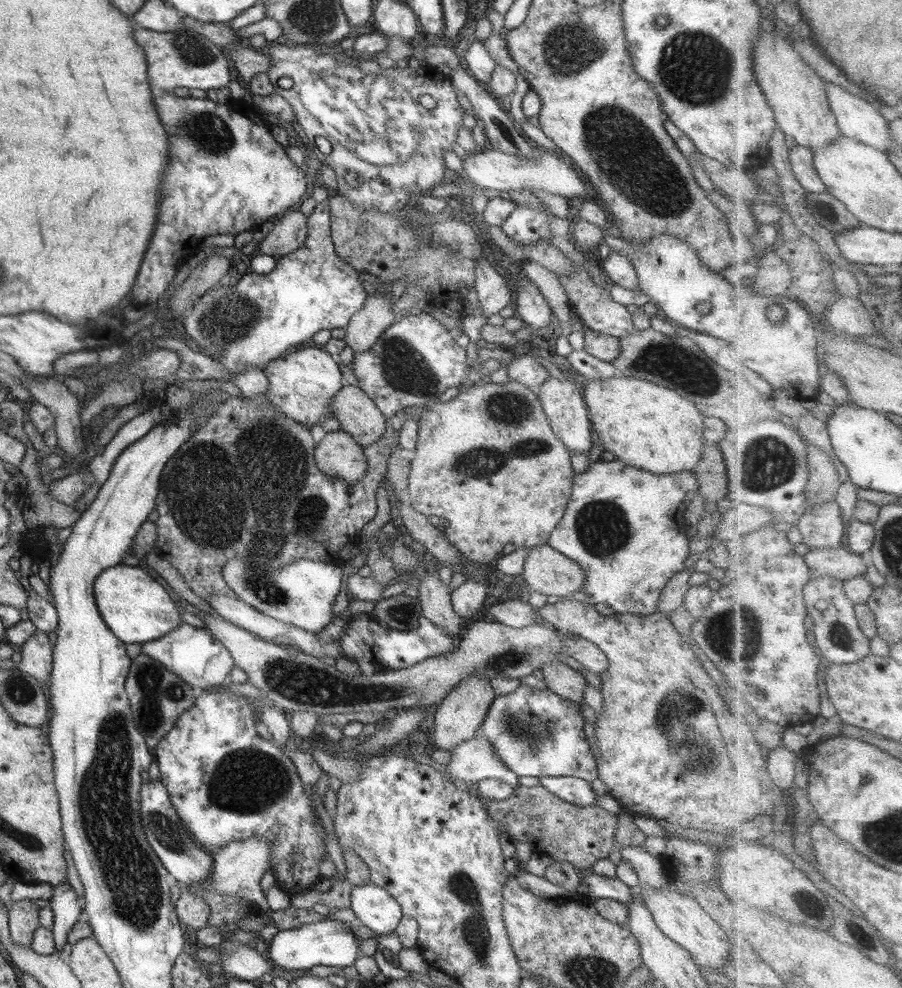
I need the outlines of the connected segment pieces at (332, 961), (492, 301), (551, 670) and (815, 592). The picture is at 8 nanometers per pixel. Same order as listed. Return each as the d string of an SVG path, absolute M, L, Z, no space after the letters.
M332 915L321 921L301 925L299 928L280 930L273 937L270 948L264 951L272 959L276 967L288 970L312 969L314 966L351 967L355 964L360 952L360 942L352 929L342 920L334 919Z
M478 258L476 261L479 266L475 269L475 285L473 287L475 288L476 296L478 296L478 300L480 301L483 316L487 318L492 316L492 314L500 312L502 308L513 305L515 292L514 287L510 284L509 280L504 278L502 274L498 274L486 258Z
M559 662L544 664L540 668L547 688L561 698L580 705L585 704L586 686L589 684L580 671Z
M830 576L814 578L806 585L805 596L815 622L813 639L820 653L832 664L854 664L872 654L872 640L861 626L857 603L848 596L845 580Z

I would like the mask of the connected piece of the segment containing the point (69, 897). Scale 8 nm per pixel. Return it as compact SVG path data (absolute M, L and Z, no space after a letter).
M67 881L66 884L53 887L50 905L54 916L49 929L56 942L56 953L60 955L64 944L68 942L69 930L72 930L76 922L83 919L83 903Z

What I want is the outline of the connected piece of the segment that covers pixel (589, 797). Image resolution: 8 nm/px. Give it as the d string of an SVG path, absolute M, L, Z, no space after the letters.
M558 776L558 778L539 778L540 784L552 794L566 802L578 806L596 805L596 792L588 781L572 776Z

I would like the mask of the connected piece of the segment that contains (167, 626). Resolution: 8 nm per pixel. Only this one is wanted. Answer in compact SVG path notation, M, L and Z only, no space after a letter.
M120 562L103 570L94 580L92 590L102 621L124 644L158 640L176 630L183 622L184 607L177 605L164 585L139 566Z

